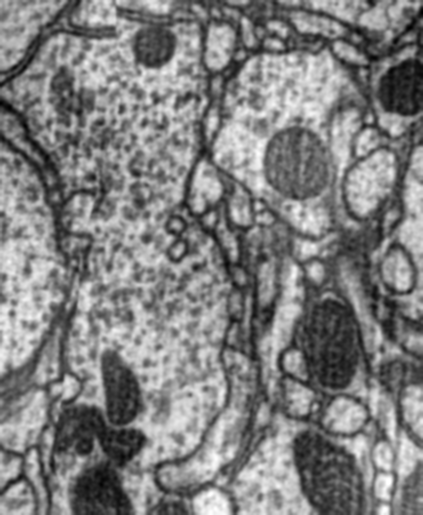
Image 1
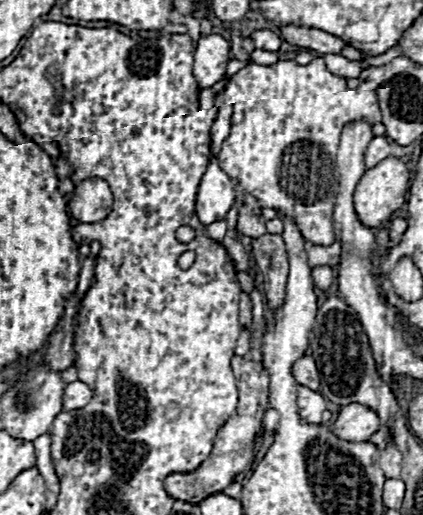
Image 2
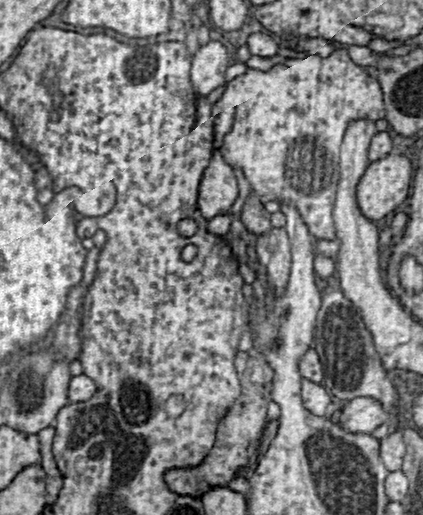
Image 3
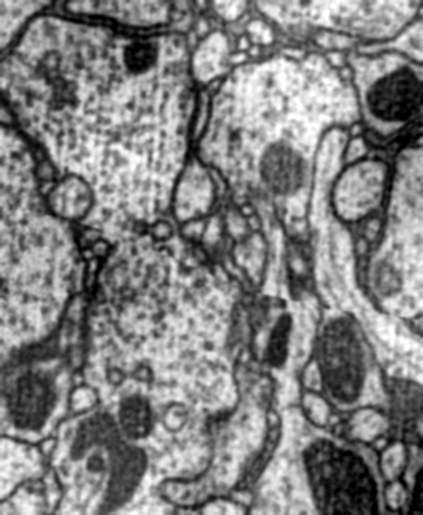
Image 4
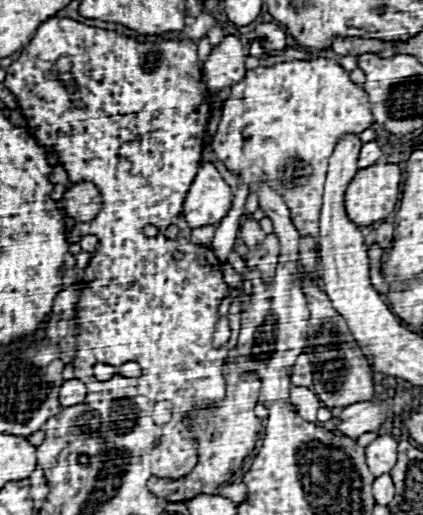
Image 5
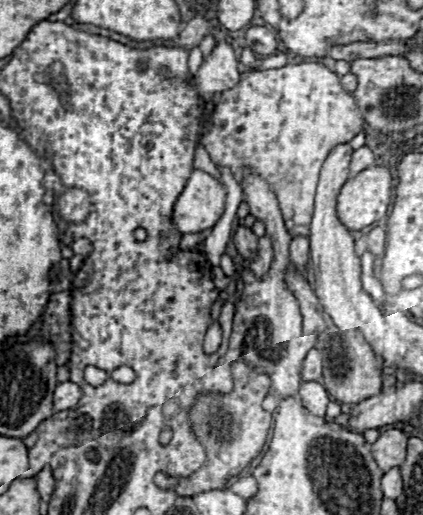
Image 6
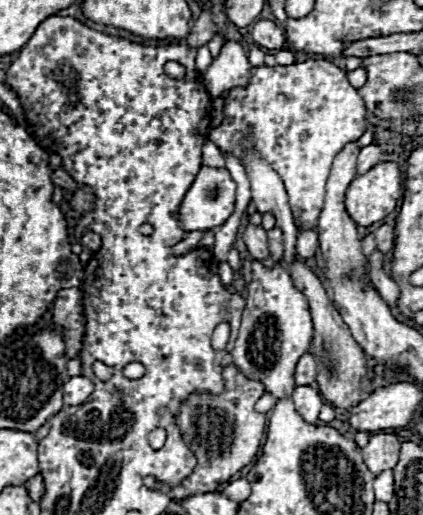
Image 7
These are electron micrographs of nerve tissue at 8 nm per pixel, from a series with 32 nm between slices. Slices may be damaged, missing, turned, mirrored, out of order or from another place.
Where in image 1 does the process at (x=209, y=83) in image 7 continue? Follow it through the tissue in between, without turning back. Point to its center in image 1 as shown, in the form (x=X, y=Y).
(x=220, y=40)

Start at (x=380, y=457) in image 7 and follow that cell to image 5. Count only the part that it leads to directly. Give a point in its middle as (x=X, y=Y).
(x=381, y=455)

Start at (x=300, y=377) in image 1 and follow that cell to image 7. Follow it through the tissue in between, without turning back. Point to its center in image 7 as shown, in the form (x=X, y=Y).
(x=306, y=369)

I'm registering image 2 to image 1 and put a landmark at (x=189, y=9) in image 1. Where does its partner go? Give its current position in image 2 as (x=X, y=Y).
(x=179, y=21)

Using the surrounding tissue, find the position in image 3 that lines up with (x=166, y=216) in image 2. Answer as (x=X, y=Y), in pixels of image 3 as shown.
(x=168, y=210)

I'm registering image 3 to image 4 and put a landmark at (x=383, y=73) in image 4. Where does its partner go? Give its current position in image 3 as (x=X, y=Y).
(x=407, y=69)

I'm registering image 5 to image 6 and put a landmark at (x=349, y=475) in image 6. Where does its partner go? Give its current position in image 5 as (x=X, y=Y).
(x=341, y=479)

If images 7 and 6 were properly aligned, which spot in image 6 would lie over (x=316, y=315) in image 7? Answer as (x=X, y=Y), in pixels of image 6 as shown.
(x=308, y=319)

